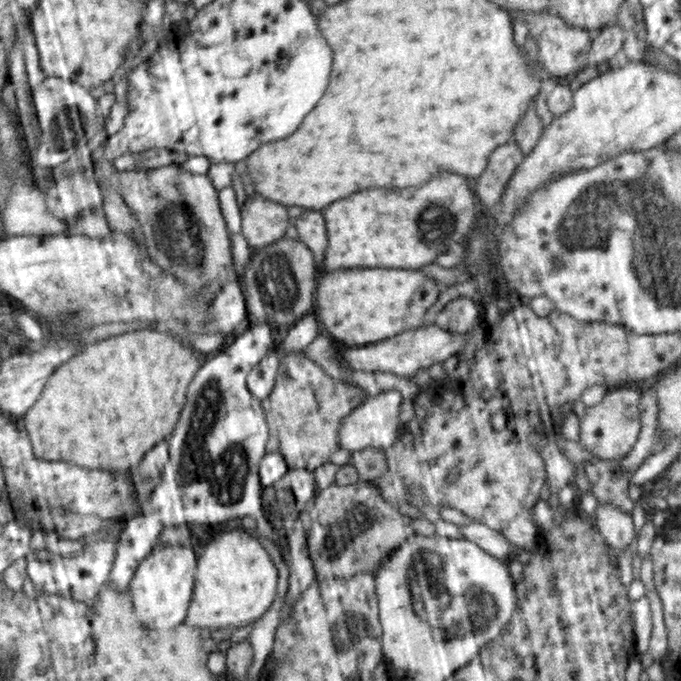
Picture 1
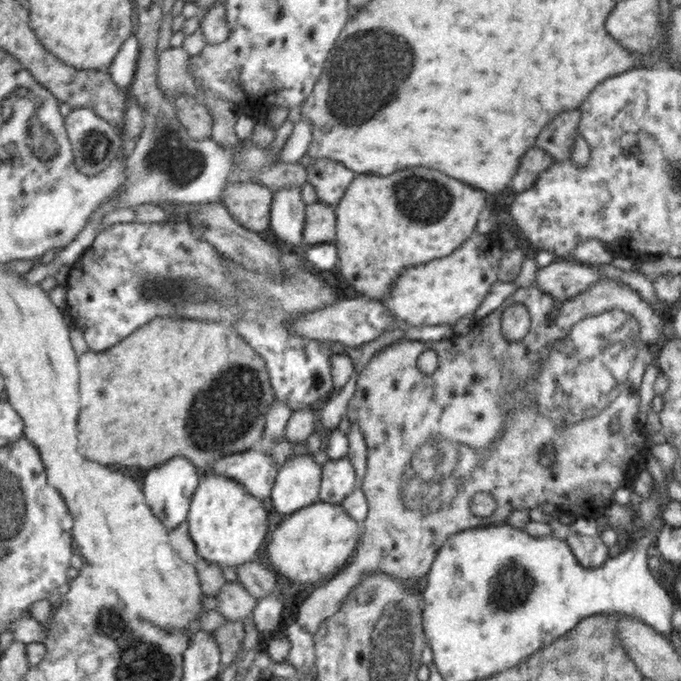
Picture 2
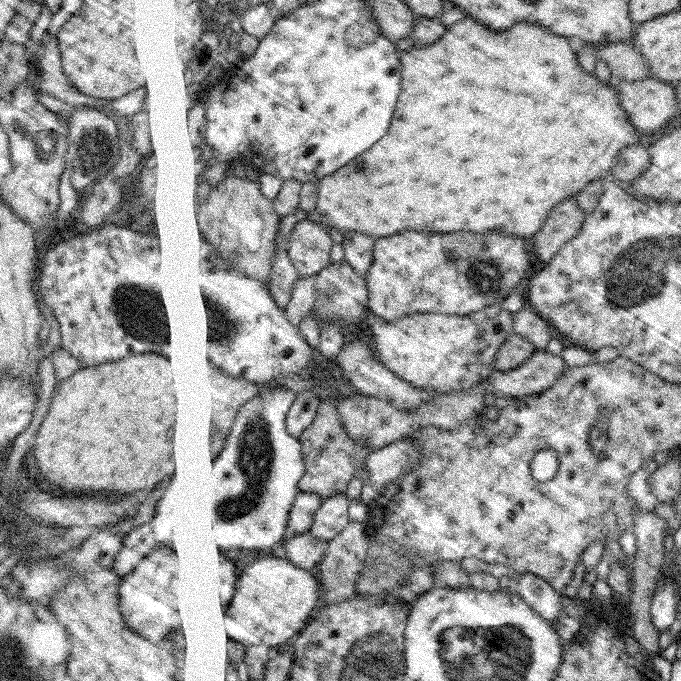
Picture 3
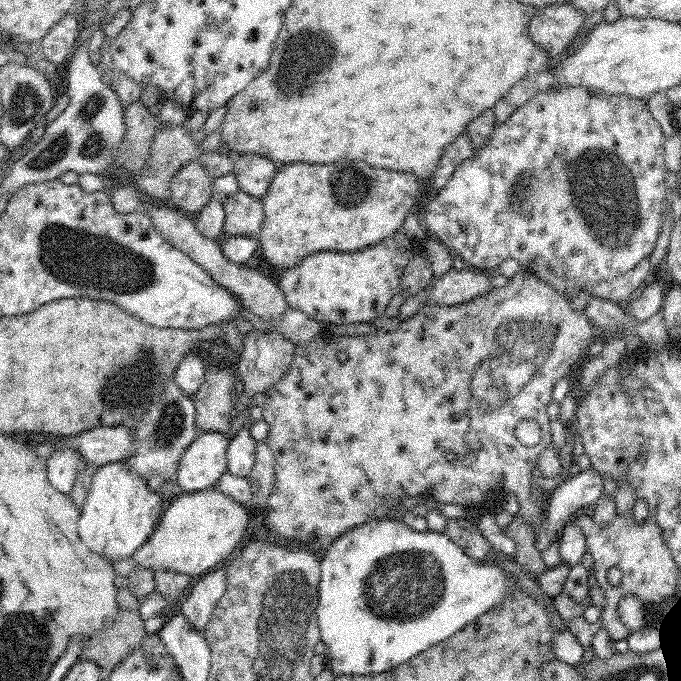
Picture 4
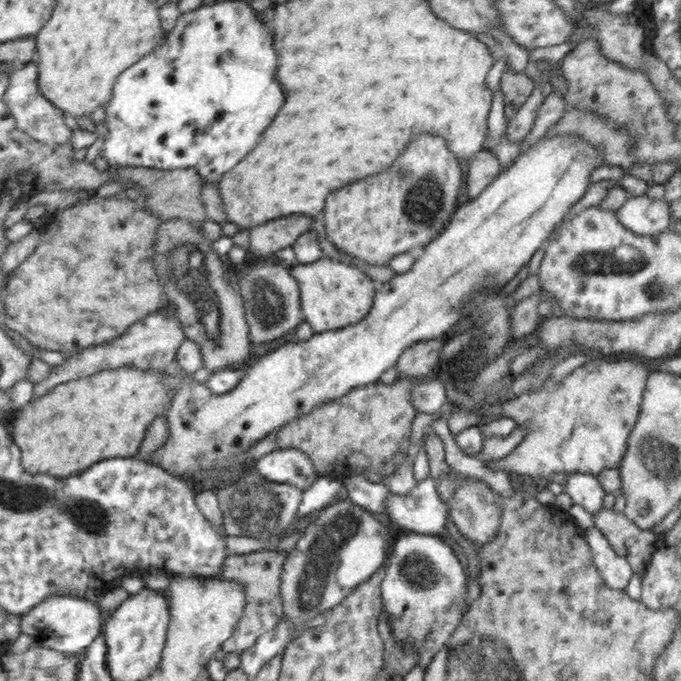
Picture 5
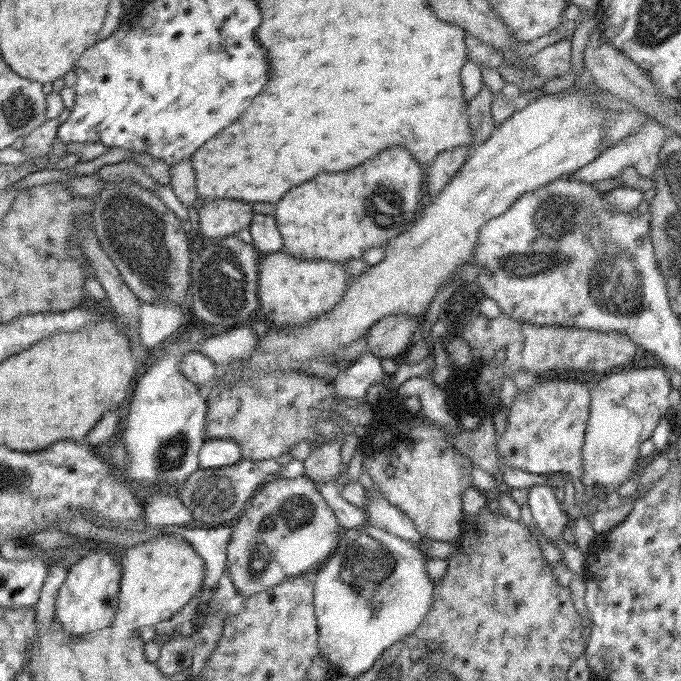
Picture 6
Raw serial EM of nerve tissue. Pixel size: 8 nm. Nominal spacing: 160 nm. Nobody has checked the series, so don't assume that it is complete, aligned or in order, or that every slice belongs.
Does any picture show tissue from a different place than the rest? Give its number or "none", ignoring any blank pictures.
none

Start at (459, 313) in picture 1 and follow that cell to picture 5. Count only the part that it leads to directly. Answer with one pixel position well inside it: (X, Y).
(422, 360)

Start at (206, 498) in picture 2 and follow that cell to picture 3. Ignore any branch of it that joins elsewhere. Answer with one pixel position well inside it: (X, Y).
(158, 596)

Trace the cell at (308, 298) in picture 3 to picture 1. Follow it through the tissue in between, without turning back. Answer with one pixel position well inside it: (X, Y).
(229, 312)

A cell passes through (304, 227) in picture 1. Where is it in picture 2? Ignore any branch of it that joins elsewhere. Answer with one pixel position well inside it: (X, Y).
(331, 178)

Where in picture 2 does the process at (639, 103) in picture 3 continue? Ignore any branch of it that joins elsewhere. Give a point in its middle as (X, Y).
(634, 23)

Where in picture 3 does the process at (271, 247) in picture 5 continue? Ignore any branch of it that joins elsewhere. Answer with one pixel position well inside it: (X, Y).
(312, 247)

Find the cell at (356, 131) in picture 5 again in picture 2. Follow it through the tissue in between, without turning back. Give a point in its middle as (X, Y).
(501, 48)

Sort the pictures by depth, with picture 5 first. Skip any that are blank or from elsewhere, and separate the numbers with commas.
5, 6, 1, 3, 4, 2

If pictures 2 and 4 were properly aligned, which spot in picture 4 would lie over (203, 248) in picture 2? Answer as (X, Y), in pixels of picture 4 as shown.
(125, 220)

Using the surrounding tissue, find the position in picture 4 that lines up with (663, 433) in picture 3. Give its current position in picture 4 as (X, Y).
(557, 351)

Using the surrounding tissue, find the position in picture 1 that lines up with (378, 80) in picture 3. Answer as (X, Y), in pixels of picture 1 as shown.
(315, 44)

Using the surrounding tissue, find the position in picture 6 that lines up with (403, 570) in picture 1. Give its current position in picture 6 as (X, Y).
(340, 566)

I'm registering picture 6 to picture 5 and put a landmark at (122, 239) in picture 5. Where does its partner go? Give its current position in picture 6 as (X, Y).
(78, 219)

